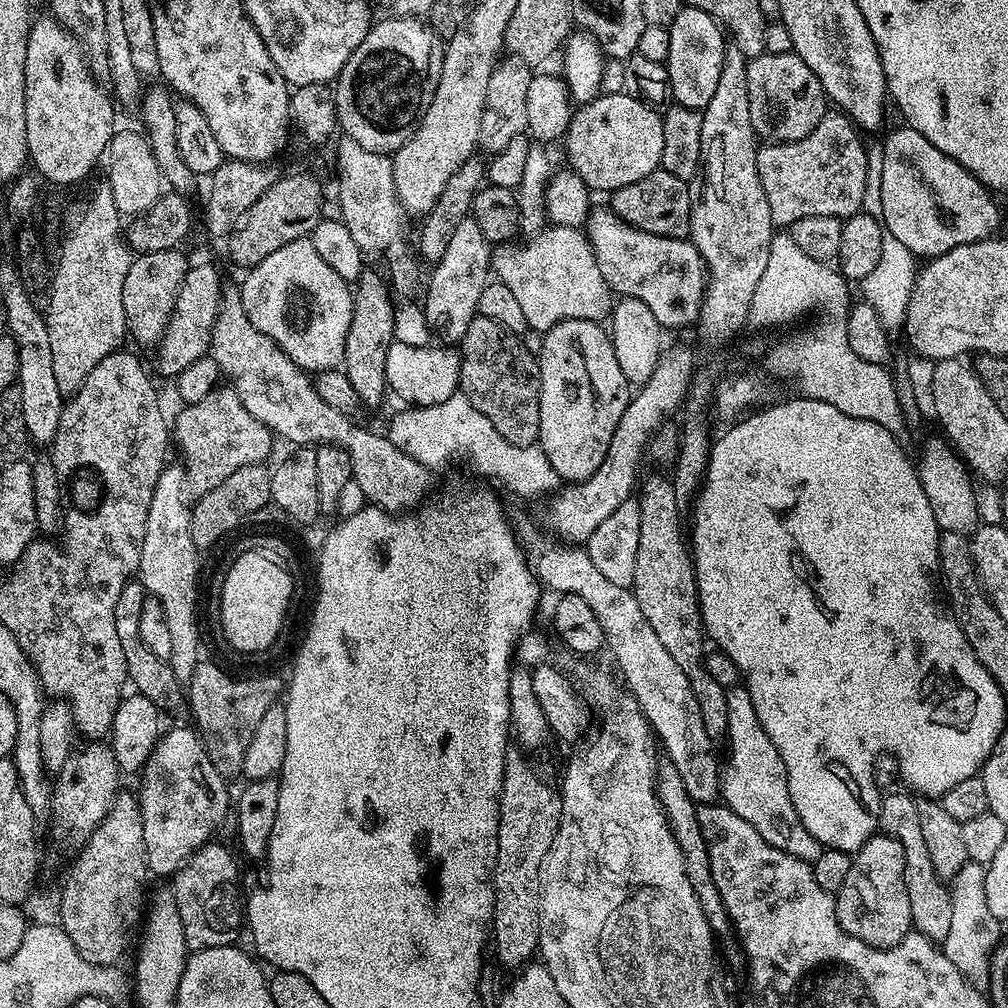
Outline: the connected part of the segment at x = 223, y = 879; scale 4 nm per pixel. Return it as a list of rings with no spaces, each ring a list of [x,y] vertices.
[[[216,843],[203,844],[170,880],[172,893],[178,902],[178,914],[182,914],[186,942],[192,952],[235,945],[239,941],[236,940],[240,936],[239,928],[246,920],[242,892],[240,896],[240,868],[231,850]]]

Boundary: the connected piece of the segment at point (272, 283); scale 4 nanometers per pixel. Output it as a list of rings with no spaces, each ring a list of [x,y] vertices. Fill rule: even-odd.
[[[311,239],[286,242],[282,250],[274,250],[270,258],[262,258],[262,262],[247,269],[245,276],[248,277],[240,284],[240,297],[246,318],[250,318],[250,322],[254,322],[254,326],[258,326],[258,330],[275,342],[299,368],[315,374],[343,365],[354,292],[349,282],[335,273],[333,267],[314,250]]]

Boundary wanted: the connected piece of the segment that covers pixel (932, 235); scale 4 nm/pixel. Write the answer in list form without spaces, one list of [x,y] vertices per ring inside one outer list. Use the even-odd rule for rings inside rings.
[[[900,126],[882,141],[882,223],[887,232],[914,254],[949,252],[959,244],[995,237],[1001,231],[997,197],[985,188],[974,174],[954,162],[942,150],[930,146],[922,134]],[[908,172],[924,172],[928,180],[916,184],[916,192],[908,192]]]

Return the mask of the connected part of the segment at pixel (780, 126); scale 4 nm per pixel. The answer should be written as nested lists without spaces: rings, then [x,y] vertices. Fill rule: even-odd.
[[[793,51],[786,54],[765,52],[763,56],[751,57],[746,70],[746,95],[750,98],[750,122],[757,137],[773,144],[806,138],[826,111],[822,82],[814,78],[814,70]]]

